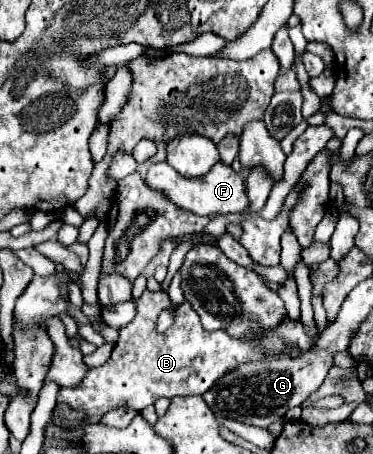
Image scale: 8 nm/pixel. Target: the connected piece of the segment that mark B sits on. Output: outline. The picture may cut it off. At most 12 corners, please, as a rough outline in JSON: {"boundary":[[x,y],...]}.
{"boundary":[[145,290],[111,358],[57,400],[99,422],[161,396],[203,396],[239,362],[307,352],[289,316],[261,338],[201,330],[187,302]]}

